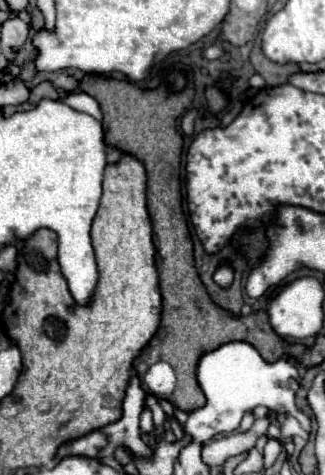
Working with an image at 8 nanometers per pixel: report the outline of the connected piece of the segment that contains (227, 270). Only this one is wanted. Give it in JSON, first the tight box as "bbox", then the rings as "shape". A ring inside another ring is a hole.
{"bbox":[214,264,234,288],"shape":[[[226,264],[218,266],[216,272],[214,272],[214,282],[220,284],[222,288],[230,288],[232,282],[234,282],[234,270],[230,266],[226,266]]]}

